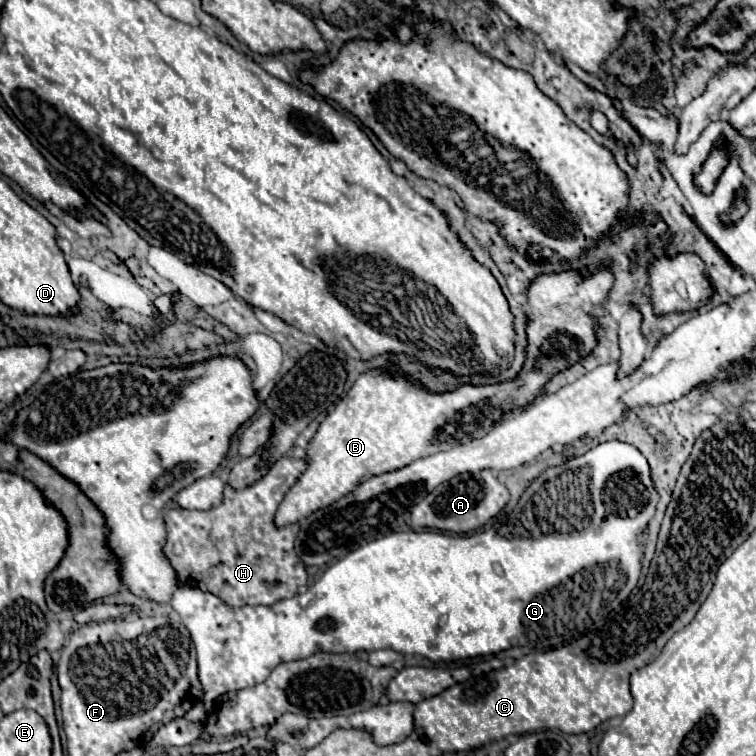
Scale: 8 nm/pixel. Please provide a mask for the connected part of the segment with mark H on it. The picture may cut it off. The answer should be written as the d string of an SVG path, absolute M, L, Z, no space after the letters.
M284 456L258 484L242 492L226 486L224 502L218 508L208 512L166 510L164 522L168 540L164 554L176 568L178 580L186 586L212 592L234 608L246 604L276 604L284 598L292 598L298 586L308 584L306 564L294 550L300 524L276 526L274 522L280 502L298 482L306 466L306 458Z

